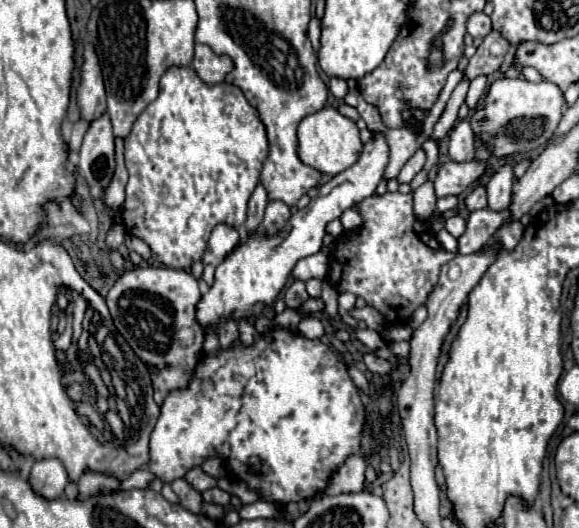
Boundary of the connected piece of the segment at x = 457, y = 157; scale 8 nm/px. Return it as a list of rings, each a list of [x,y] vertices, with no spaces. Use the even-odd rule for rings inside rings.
[[[459,119],[449,133],[449,149],[447,155],[453,161],[469,161],[475,159],[475,149],[469,149],[469,143],[473,143],[471,125],[465,119]]]

